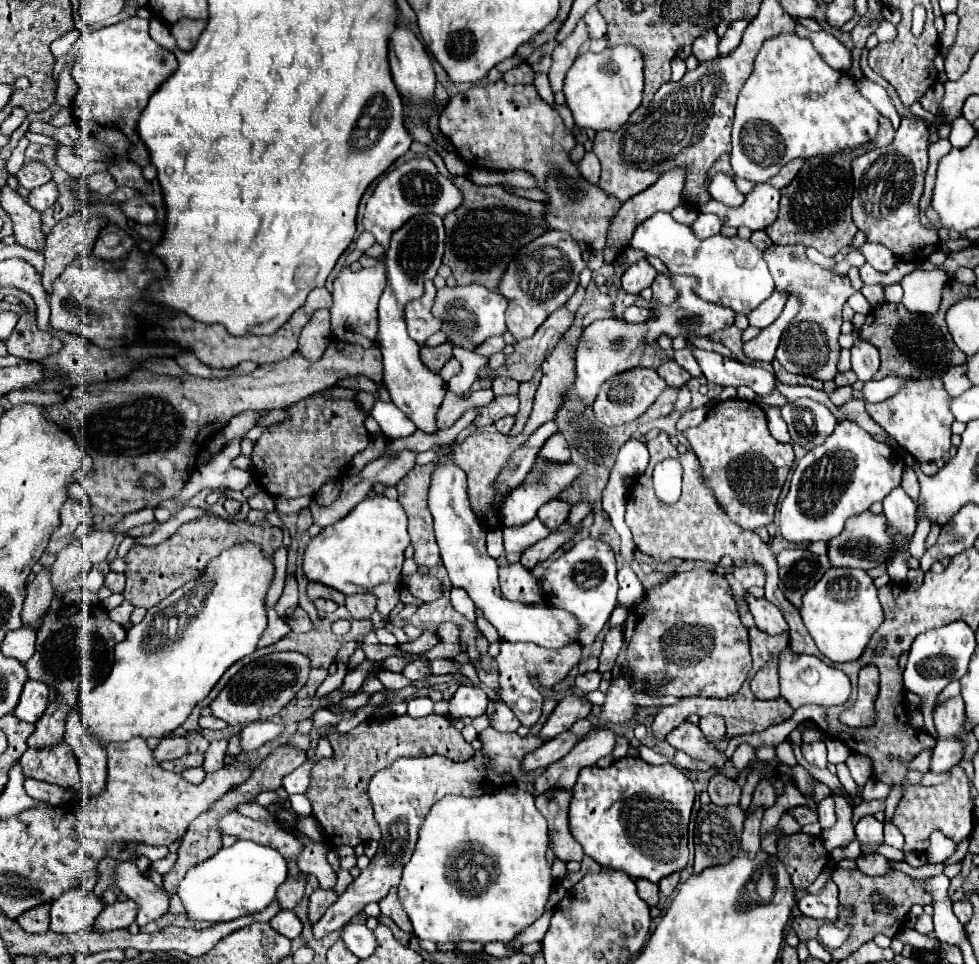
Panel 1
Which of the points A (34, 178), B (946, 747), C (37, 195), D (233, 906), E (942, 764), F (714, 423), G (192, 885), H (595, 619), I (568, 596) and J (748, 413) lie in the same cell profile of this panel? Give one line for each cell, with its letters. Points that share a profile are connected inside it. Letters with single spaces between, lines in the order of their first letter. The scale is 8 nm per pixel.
A
B E
C
D G
F J
H I

